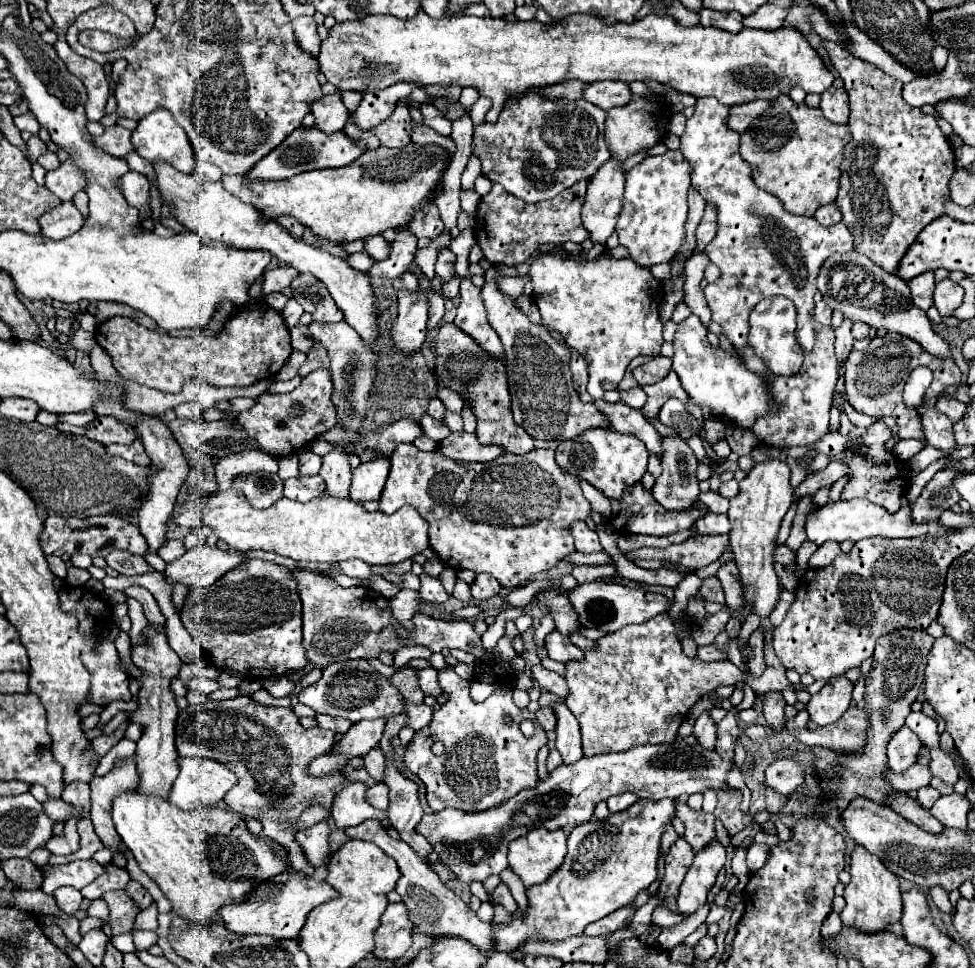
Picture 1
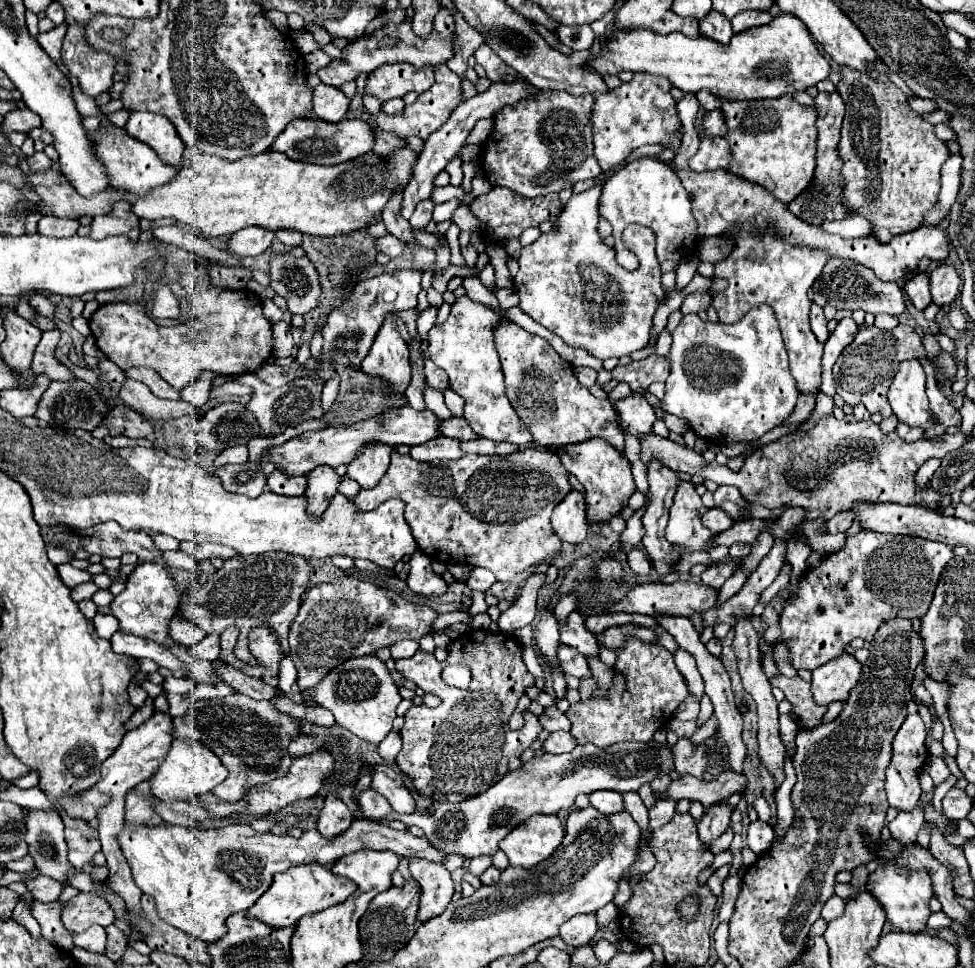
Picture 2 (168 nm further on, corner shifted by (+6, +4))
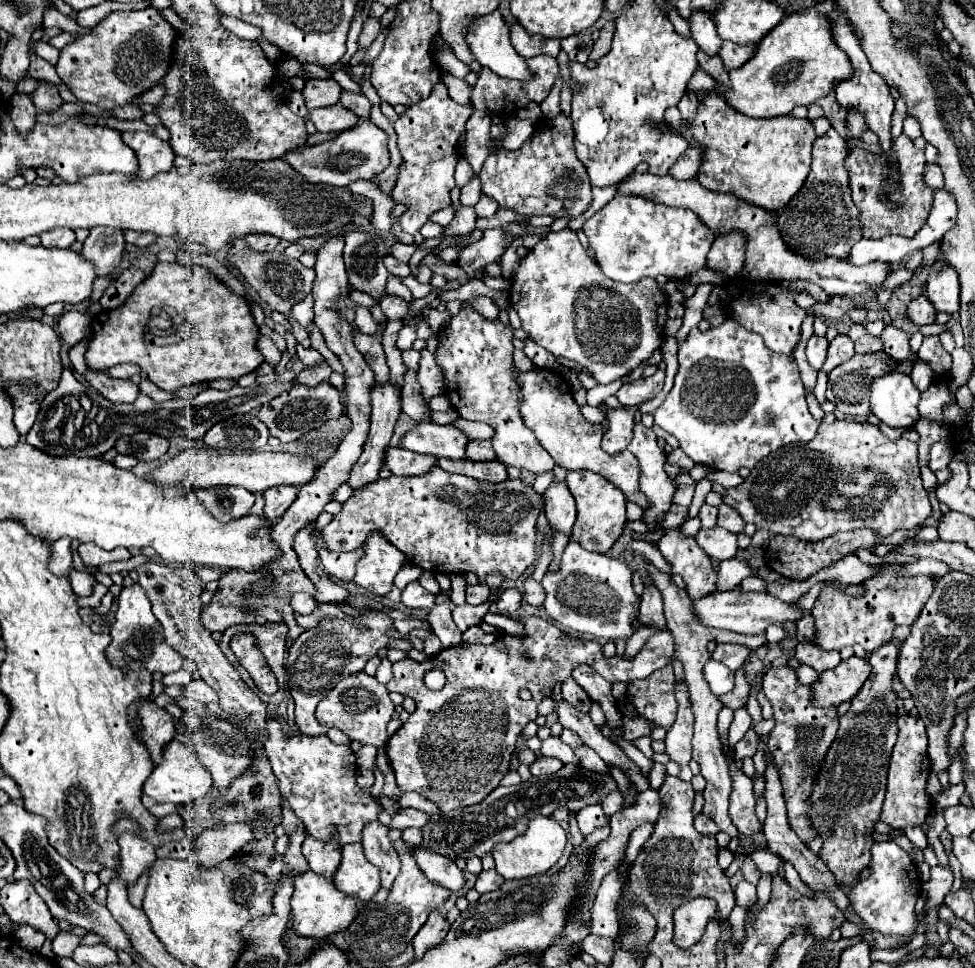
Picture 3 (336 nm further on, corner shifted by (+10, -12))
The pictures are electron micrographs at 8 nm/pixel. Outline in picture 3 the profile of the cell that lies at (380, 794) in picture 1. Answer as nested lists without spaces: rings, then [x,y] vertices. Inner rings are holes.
[[[380,822],[366,824],[362,832],[362,846],[366,858],[380,870],[382,888],[390,890],[400,872],[400,860],[388,838],[388,828]]]

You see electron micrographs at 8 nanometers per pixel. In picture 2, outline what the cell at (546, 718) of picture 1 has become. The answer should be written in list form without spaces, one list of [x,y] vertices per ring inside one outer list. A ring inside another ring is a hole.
[[[550,706],[550,708],[544,708],[544,712],[538,716],[540,724],[544,730],[548,732],[556,732],[556,730],[570,730],[570,720],[566,718],[564,712],[560,712],[558,708]]]

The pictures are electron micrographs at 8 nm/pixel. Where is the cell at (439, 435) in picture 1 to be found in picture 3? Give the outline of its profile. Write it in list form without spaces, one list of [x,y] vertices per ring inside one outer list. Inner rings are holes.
[[[472,440],[466,448],[466,458],[474,462],[486,462],[486,460],[496,460],[494,448],[488,440]]]

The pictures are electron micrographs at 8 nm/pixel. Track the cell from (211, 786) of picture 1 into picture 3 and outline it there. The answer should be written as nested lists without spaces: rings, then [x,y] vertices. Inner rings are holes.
[[[170,740],[166,744],[166,750],[162,752],[162,764],[158,764],[152,772],[152,776],[144,782],[142,792],[154,802],[172,802],[172,804],[184,804],[196,798],[202,798],[212,786],[212,778],[206,772],[206,768],[198,762],[198,756],[182,742]]]

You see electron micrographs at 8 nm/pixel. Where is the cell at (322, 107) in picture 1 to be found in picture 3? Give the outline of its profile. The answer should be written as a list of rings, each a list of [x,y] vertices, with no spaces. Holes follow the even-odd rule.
[[[336,104],[310,110],[310,120],[314,122],[318,132],[344,132],[348,128],[354,128],[360,118],[354,116],[354,112]]]

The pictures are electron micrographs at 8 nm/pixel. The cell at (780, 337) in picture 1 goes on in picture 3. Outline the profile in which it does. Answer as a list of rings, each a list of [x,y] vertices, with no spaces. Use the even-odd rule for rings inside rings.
[[[728,318],[724,324],[710,328],[708,332],[692,328],[684,344],[678,348],[678,364],[680,368],[674,378],[674,386],[664,404],[654,412],[654,422],[672,434],[696,464],[714,470],[738,472],[740,468],[754,468],[756,462],[784,444],[810,442],[816,436],[820,424],[808,412],[804,384],[794,358],[772,352],[764,344],[762,336],[748,332],[736,320]]]

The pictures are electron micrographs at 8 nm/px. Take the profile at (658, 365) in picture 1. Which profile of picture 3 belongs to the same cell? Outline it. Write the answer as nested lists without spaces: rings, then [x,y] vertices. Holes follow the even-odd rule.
[[[656,370],[654,376],[650,378],[640,378],[634,380],[632,384],[624,384],[618,392],[616,398],[620,400],[622,406],[636,406],[646,400],[652,400],[664,386],[664,372]]]

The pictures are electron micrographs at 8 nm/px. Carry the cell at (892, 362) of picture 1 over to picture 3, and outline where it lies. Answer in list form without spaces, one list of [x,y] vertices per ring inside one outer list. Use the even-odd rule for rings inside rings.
[[[884,352],[856,354],[828,374],[826,398],[846,416],[870,416],[870,384],[876,376],[886,374],[886,364],[888,356]]]

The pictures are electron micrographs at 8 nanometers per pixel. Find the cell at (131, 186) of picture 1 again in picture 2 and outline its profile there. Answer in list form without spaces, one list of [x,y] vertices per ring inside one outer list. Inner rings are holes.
[[[124,200],[112,204],[112,210],[102,216],[94,216],[92,220],[92,232],[90,236],[96,240],[102,240],[112,234],[126,234],[130,240],[138,240],[140,228],[138,228],[138,216],[130,212],[130,202]]]

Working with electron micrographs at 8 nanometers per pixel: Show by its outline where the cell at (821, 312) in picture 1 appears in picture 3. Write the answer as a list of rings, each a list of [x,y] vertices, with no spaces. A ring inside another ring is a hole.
[[[812,336],[808,340],[808,346],[806,346],[806,356],[808,356],[808,362],[814,370],[820,370],[824,360],[826,360],[826,350],[828,350],[828,340],[826,338],[818,338],[818,336]]]

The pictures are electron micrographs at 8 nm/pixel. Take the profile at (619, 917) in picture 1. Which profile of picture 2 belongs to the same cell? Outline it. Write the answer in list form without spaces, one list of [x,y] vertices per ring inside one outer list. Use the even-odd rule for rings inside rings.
[[[590,912],[586,916],[574,916],[562,924],[560,936],[568,946],[582,946],[596,934],[596,914]]]

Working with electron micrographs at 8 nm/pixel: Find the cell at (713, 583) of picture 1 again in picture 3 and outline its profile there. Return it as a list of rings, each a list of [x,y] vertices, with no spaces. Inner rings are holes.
[[[738,556],[726,560],[720,564],[718,570],[718,590],[734,590],[744,578],[752,574],[746,560],[740,560]]]

